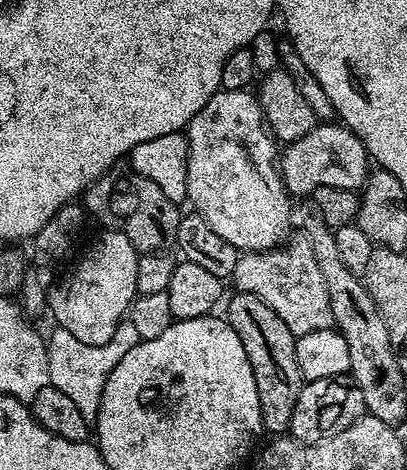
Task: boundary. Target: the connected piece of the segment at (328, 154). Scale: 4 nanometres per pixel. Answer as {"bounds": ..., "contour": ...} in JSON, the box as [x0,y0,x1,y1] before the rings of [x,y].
{"bounds":[281,121,373,196],"contour":[[[323,121],[281,151],[281,174],[288,195],[310,196],[319,187],[336,187],[358,192],[373,170],[365,145],[347,127],[335,121]]]}

